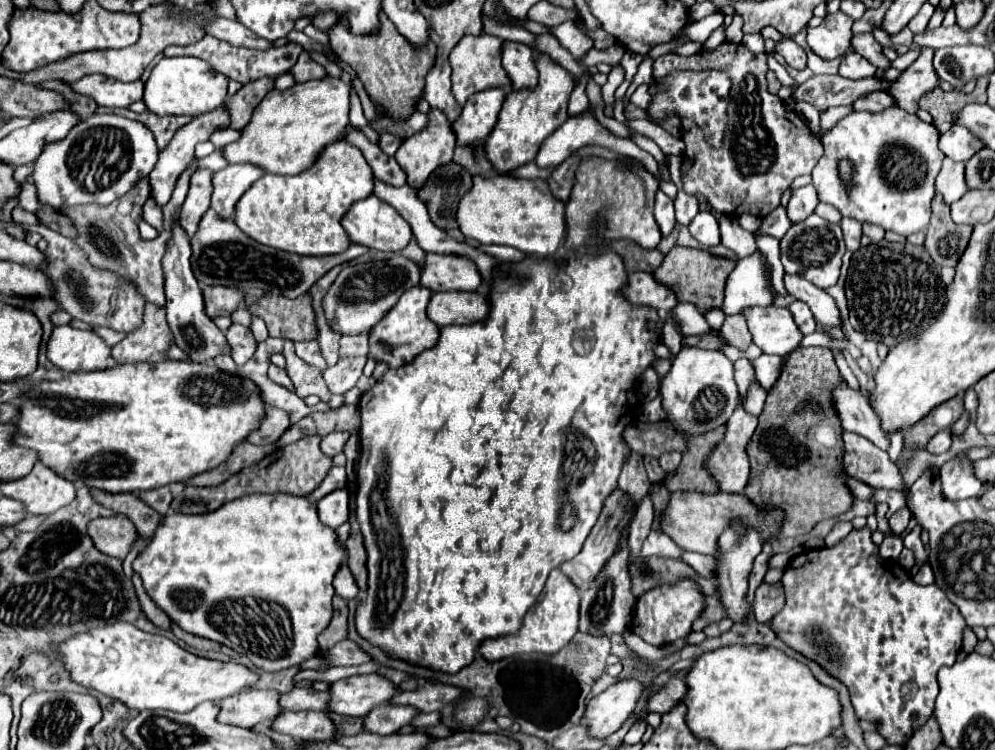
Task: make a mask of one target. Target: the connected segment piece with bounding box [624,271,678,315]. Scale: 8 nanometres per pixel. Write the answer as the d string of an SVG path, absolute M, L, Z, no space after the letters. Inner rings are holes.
M636 271L628 275L628 287L624 289L628 301L640 303L640 305L650 305L658 311L658 315L664 315L672 307L676 307L678 299L676 293L672 293L672 287L664 287L664 283L656 283L652 279L652 273L646 271Z

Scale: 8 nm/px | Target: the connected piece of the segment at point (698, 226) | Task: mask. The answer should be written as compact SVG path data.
M698 213L692 223L688 225L690 235L706 247L720 245L720 231L718 231L718 221L712 213Z

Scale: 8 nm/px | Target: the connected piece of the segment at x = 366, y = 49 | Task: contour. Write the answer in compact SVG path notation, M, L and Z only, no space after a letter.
M382 11L380 31L376 31L376 35L352 35L344 19L338 19L326 33L330 37L332 51L354 69L358 79L364 83L368 97L386 107L386 113L390 117L406 119L414 111L416 99L422 97L424 77L432 69L436 57L436 45L430 39L428 43L424 43L424 47L412 47L412 43L408 43L404 35L400 35L396 27L392 27L392 21L386 19Z

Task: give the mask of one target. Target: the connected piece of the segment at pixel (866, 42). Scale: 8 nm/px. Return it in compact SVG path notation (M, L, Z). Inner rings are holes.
M864 33L864 35L854 35L852 39L852 47L856 53L860 53L862 57L866 57L872 65L880 67L880 69L890 69L890 61L888 57L882 53L880 43L872 37L872 33Z

